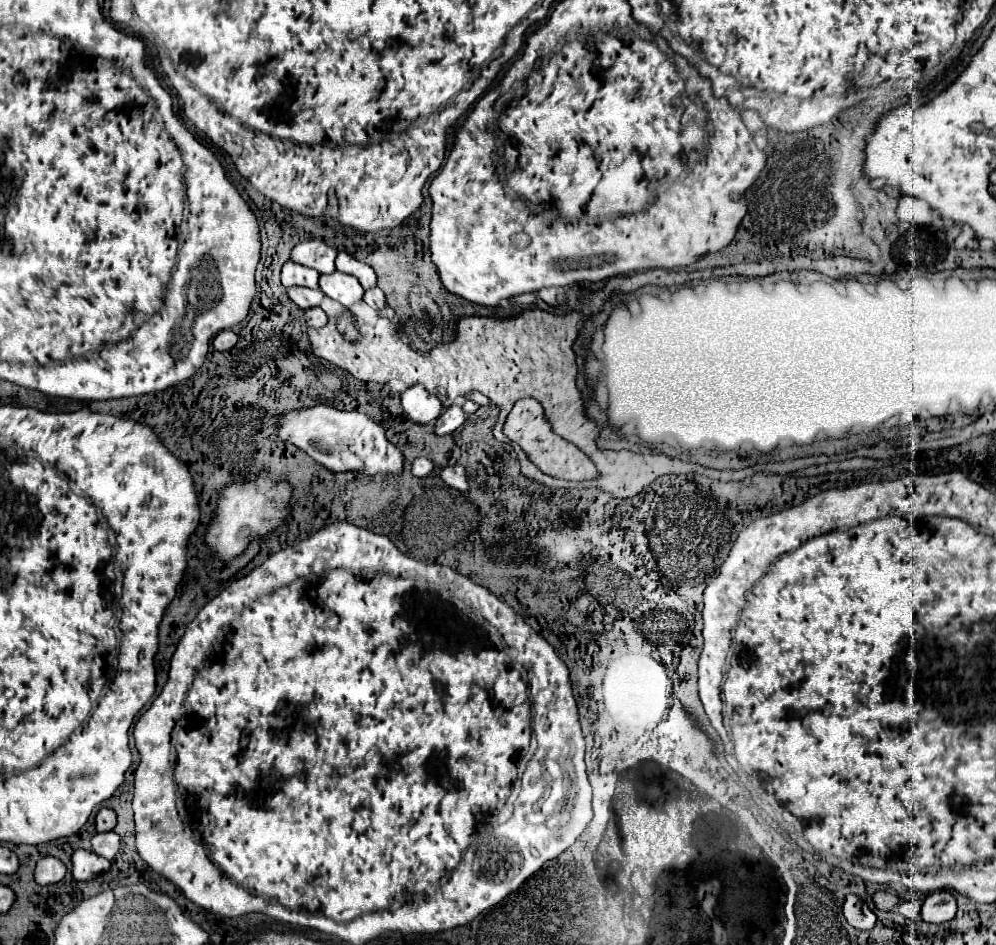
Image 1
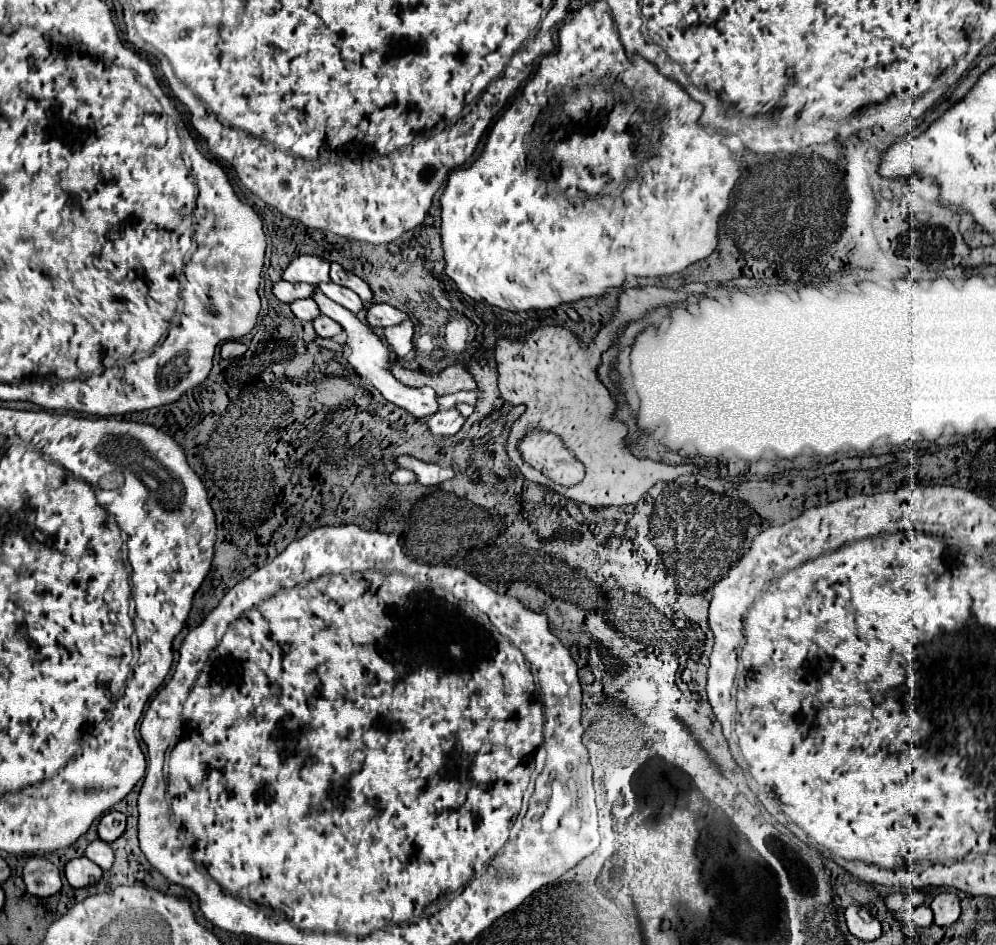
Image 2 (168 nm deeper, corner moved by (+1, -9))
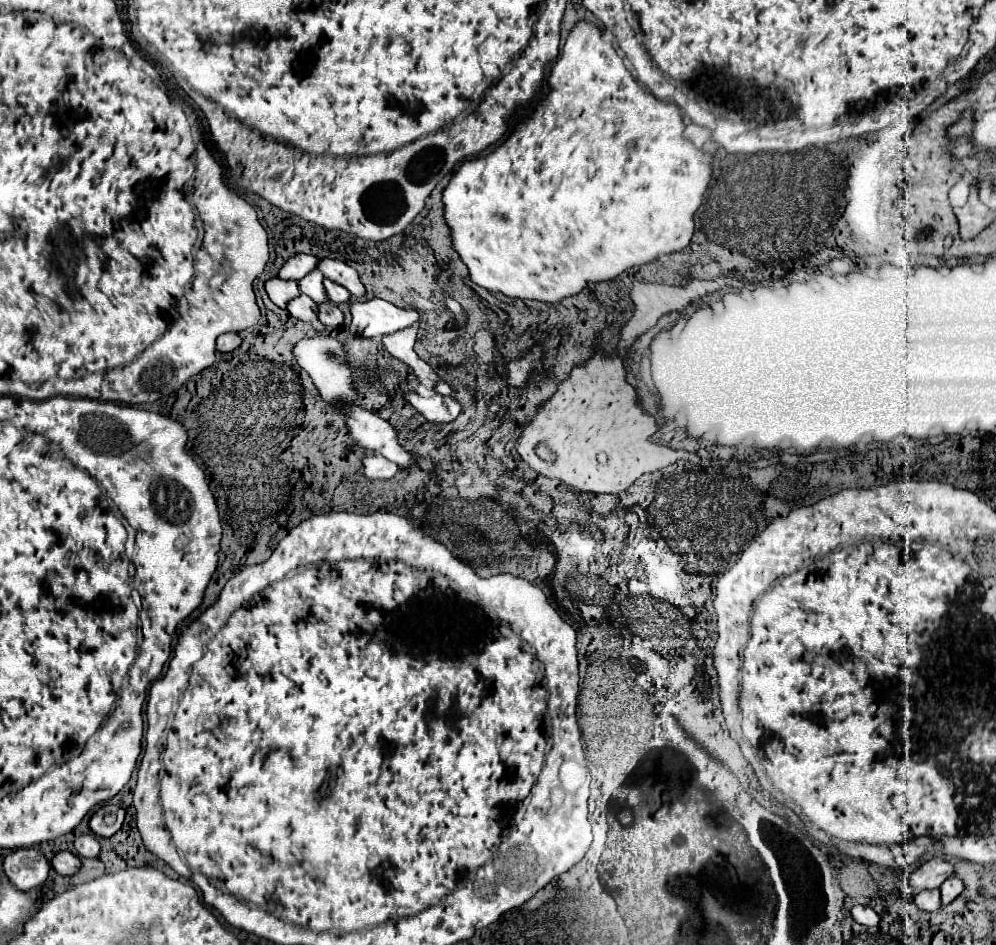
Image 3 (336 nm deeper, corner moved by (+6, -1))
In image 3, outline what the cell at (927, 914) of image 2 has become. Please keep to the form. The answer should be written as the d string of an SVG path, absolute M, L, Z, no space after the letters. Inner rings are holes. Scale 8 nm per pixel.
M925 890L925 892L919 892L915 894L915 904L917 908L925 910L925 912L935 912L941 908L941 896L939 896L939 890Z

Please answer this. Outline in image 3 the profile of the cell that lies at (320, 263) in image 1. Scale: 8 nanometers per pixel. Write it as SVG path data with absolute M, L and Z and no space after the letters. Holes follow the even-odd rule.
M295 254L291 256L279 270L279 278L283 280L301 280L307 276L311 270L315 270L319 264L319 258L311 254Z

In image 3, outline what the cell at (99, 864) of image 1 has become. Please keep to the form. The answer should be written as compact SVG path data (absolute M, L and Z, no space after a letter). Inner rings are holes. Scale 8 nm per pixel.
M59 852L55 854L53 858L53 868L57 874L61 876L73 876L81 870L81 858L77 854L71 854L71 852Z

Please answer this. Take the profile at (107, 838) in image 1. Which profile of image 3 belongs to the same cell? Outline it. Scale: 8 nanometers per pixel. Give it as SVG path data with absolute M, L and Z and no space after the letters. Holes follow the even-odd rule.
M79 836L75 840L75 848L77 848L81 858L97 858L99 850L101 850L101 844L95 836Z

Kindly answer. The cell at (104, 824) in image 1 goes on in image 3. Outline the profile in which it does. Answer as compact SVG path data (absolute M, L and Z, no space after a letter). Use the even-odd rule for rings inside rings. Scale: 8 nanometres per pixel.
M105 804L105 806L101 806L101 808L91 816L89 826L91 826L91 830L93 830L97 836L109 838L109 836L113 836L113 834L121 828L123 820L125 820L125 810L123 810L123 808L113 806L113 804Z

